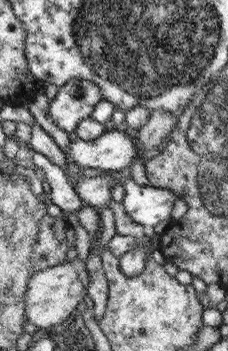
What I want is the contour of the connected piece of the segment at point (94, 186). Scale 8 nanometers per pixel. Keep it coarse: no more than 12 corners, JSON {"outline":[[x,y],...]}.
{"outline":[[104,171],[94,177],[80,173],[69,182],[78,198],[105,207],[110,187],[130,172]]}

